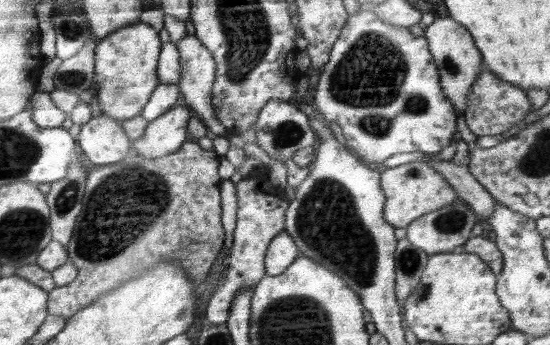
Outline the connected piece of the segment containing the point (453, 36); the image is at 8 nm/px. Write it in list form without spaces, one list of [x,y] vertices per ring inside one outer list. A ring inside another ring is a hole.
[[[451,16],[435,18],[426,29],[424,36],[428,39],[430,53],[440,70],[441,86],[446,97],[453,102],[459,114],[465,115],[467,107],[469,107],[471,87],[480,75],[481,51],[477,49],[475,41],[472,35],[466,31],[466,27],[460,27]]]

